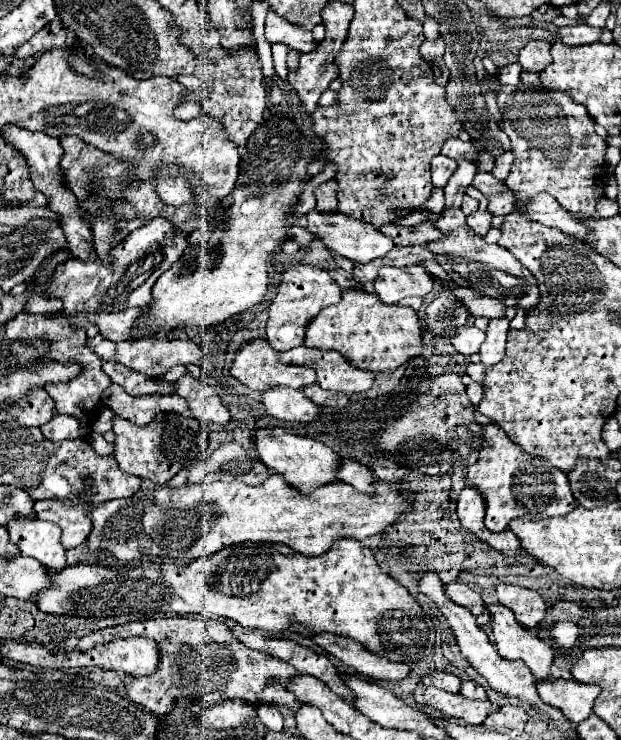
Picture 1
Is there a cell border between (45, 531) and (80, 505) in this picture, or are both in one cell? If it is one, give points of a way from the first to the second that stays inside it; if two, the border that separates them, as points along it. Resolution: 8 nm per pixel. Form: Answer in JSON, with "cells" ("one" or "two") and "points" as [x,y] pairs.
{"cells":"two","points":[[35,516],[39,520],[51,521],[55,524],[58,524],[61,527],[61,544],[63,545],[63,548],[66,549]]}

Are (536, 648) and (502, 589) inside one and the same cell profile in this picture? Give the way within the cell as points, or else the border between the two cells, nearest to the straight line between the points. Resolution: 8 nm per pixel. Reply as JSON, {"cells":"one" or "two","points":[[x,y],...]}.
{"cells":"two","points":[[499,604],[502,604],[503,606],[509,608],[510,611],[513,611],[513,614],[515,615],[517,622],[521,624],[523,628],[535,630]]}

